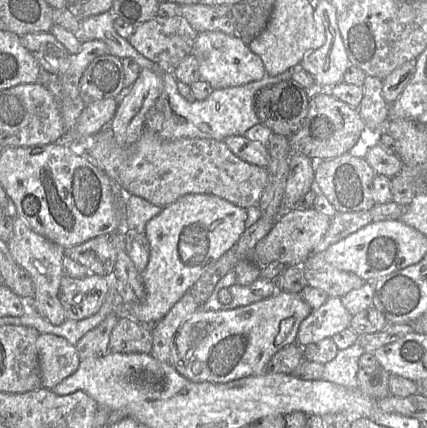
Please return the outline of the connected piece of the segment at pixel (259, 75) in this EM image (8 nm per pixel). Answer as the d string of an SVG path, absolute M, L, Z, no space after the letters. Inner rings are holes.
M220 31L198 33L192 54L197 59L201 80L209 83L214 90L259 81L266 76L261 58L247 44Z

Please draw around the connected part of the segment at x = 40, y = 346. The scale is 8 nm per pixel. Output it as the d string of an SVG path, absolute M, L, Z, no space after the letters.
M40 334L36 341L42 387L53 389L79 367L75 345L53 334Z

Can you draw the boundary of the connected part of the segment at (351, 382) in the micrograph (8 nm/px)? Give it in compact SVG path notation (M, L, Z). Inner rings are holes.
M358 342L339 350L334 359L324 364L322 379L348 389L358 389L359 358L364 352Z

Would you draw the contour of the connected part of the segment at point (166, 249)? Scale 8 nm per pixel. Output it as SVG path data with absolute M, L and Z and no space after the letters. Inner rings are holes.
M187 194L162 208L145 227L149 242L149 260L141 273L144 297L138 302L123 303L123 314L137 322L151 326L163 318L173 305L195 284L201 275L228 251L245 231L247 210L215 195Z

